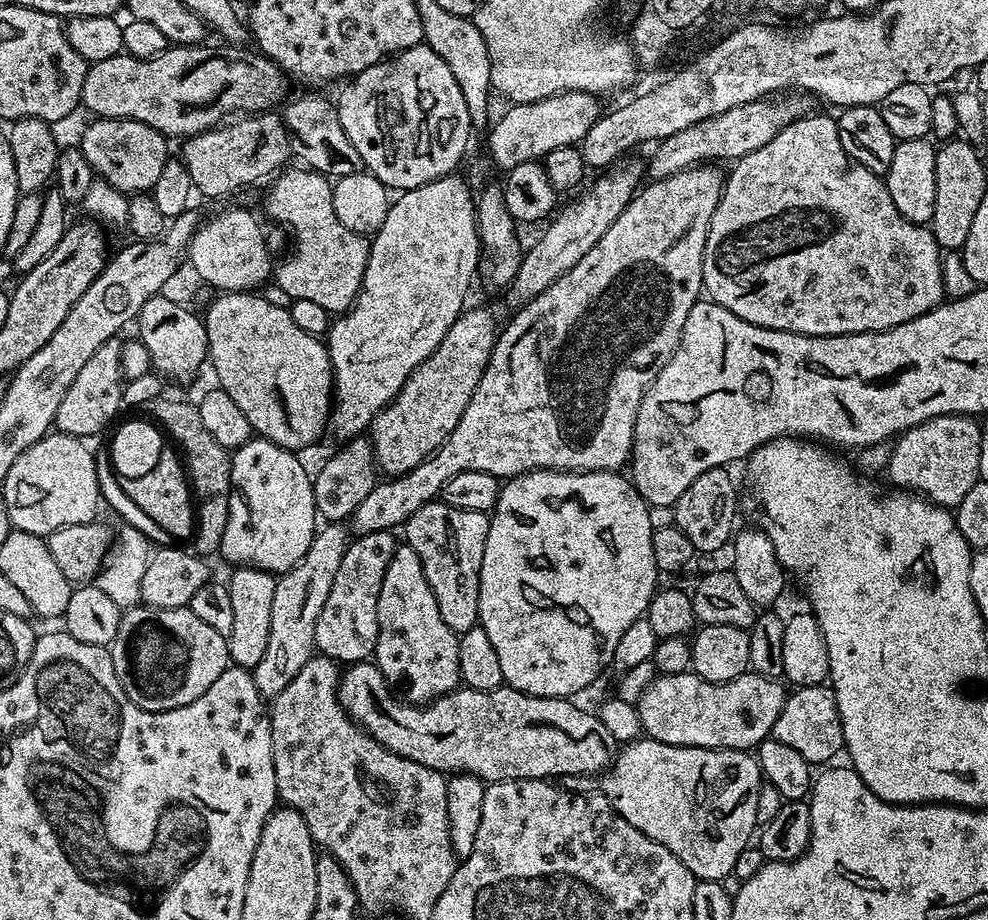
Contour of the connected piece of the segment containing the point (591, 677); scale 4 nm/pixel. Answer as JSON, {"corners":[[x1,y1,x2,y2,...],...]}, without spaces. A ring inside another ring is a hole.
{"corners":[[542,468,535,472,523,472,520,476,513,476,501,487,500,497,496,503,496,507,490,513,488,521,488,533,486,534,486,550,482,554,482,570,480,571,480,593,478,594,478,614,480,619,478,626,482,630,486,630,486,635,490,638,490,643,494,645,494,650,498,650,498,662,502,665,502,674,504,675,504,684,507,687,525,692,531,696,558,696,561,698,575,697,575,692,580,692,583,688,588,688,600,676,600,671,611,665,614,658,614,650,618,647,618,641,622,638,622,634,627,630,635,620,641,619,647,613,648,604,652,597,658,591,658,573,656,563,654,562,654,546,652,545,652,533,654,531,654,523,652,524,653,513,650,511,650,505,643,500,638,494,638,490,632,484,631,479,627,475,615,472,554,472,551,468]]}

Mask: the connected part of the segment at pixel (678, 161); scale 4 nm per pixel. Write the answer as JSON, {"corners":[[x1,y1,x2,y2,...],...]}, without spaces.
{"corners":[[780,94,775,98,765,98,746,102,742,106,734,106,734,110,726,110,710,120,694,122,694,126,686,126,686,130,678,130,678,134,670,134,670,138,659,141,652,152,652,161,646,164,646,176,649,181,661,180,670,174,680,172,705,162,735,162,746,154,766,146,774,134,778,134,790,122,800,120,813,111,813,97,808,94]]}

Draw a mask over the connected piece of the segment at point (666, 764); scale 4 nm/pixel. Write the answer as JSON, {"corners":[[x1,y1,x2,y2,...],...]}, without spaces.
{"corners":[[637,738,625,743,617,751,611,768,599,777,599,795,605,796,630,826,642,830,646,838,654,838,686,870,690,870,697,881,724,881,732,875,738,854,749,847,758,825,755,814,758,809,758,796,762,787,760,763,748,750,709,750,707,748,683,748,670,746,657,740]]}

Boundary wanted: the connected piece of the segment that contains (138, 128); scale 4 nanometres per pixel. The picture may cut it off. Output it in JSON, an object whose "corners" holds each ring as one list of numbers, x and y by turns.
{"corners":[[96,118,80,136,78,147,97,177,125,194,144,194,151,190,170,158,169,141,154,126,137,120]]}

